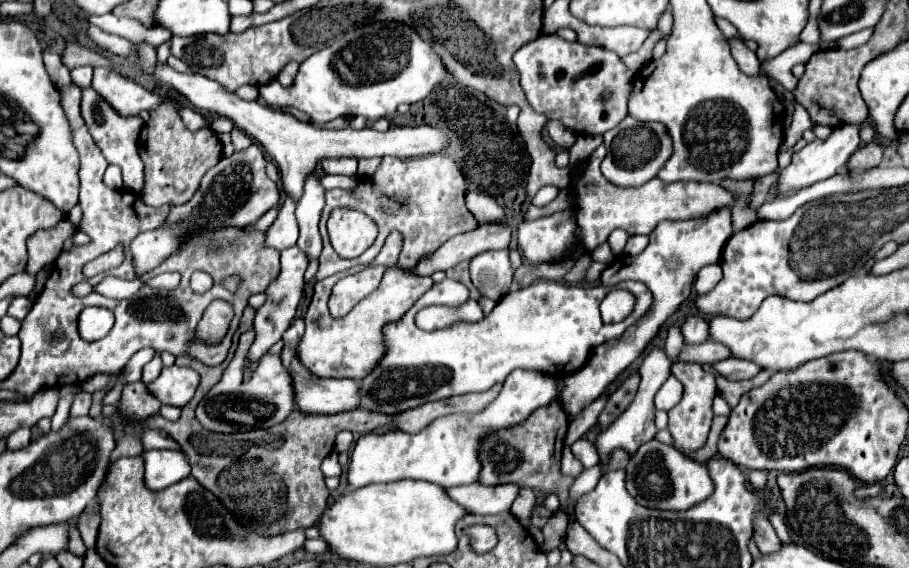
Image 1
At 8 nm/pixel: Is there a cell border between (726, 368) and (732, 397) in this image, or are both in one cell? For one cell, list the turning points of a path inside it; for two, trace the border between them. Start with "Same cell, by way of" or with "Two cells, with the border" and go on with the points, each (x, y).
Two cells, with the border (716, 375), (722, 376), (723, 378), (730, 380), (731, 382), (740, 382), (741, 380), (750, 380), (751, 378), (754, 378), (762, 369)

